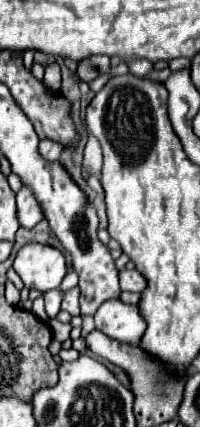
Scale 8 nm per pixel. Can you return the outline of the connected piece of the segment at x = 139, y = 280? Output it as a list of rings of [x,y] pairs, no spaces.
[[[133,269],[133,271],[121,271],[121,289],[123,291],[131,291],[131,293],[141,293],[141,291],[145,291],[145,285],[147,285],[147,281],[145,281],[145,277],[137,271],[137,269]]]

